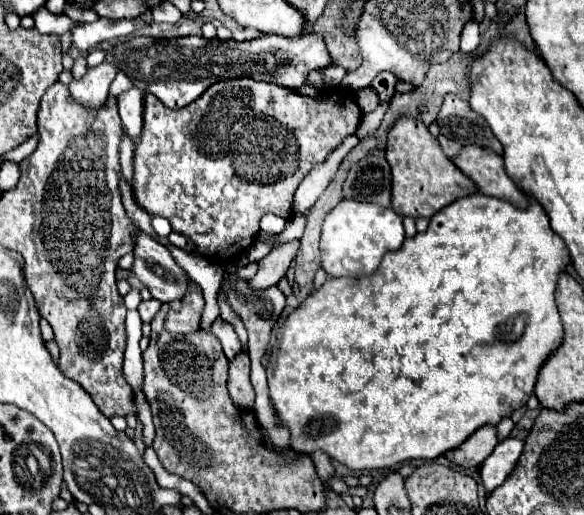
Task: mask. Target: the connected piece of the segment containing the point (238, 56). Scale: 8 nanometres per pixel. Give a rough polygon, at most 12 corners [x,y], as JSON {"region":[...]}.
{"region":[[319,33],[135,35],[119,69],[167,107],[249,77],[289,89],[333,65]]}

